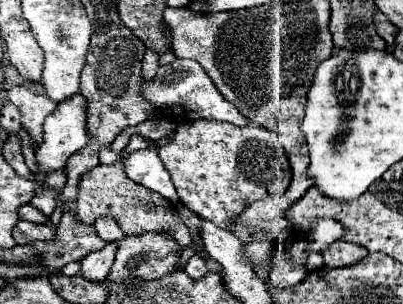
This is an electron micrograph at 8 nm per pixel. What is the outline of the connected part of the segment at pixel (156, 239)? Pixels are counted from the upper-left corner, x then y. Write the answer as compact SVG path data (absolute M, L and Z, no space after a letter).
M138 235L138 239L124 237L118 243L116 259L114 259L114 265L112 265L106 281L120 283L120 281L128 281L128 279L140 279L140 281L158 279L166 273L176 271L178 259L180 259L180 251L178 251L178 247L174 247L174 239L166 239L166 235Z

